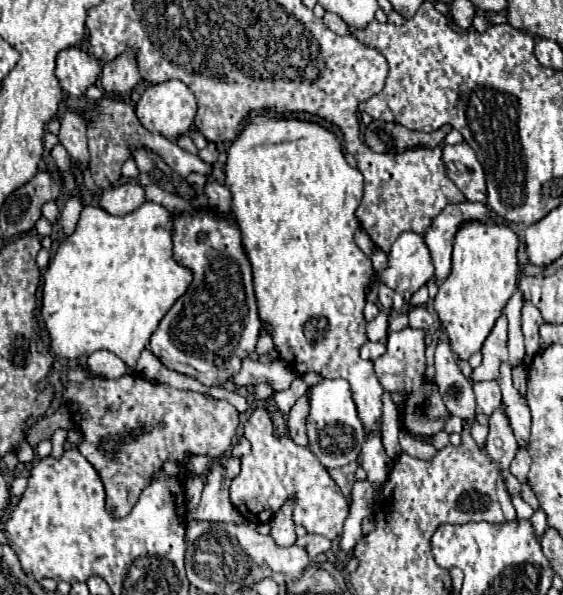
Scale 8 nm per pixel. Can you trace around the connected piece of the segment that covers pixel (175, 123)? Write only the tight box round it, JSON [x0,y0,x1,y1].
[136,80,196,140]

